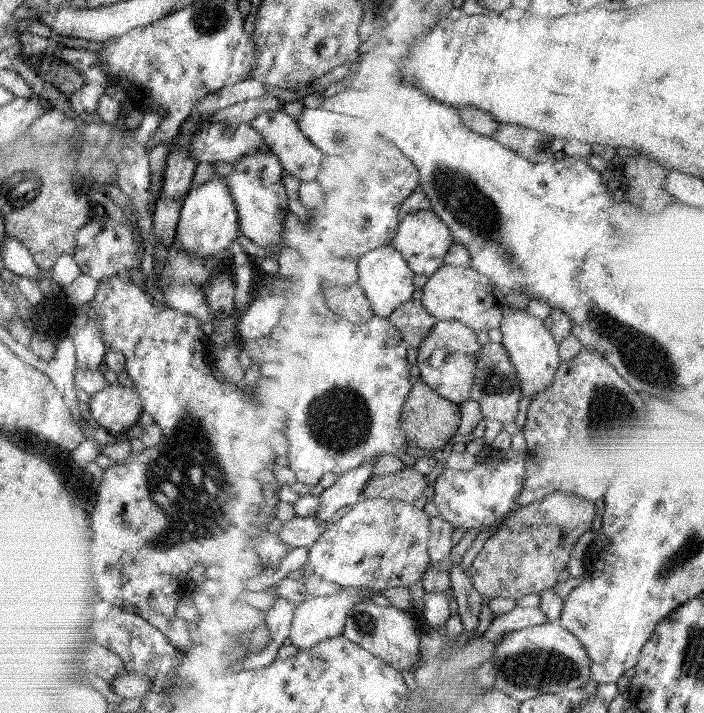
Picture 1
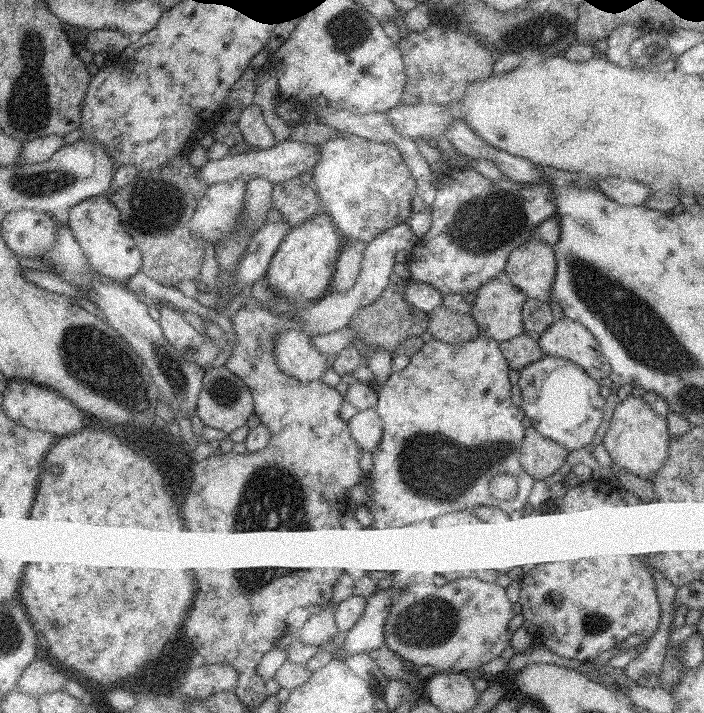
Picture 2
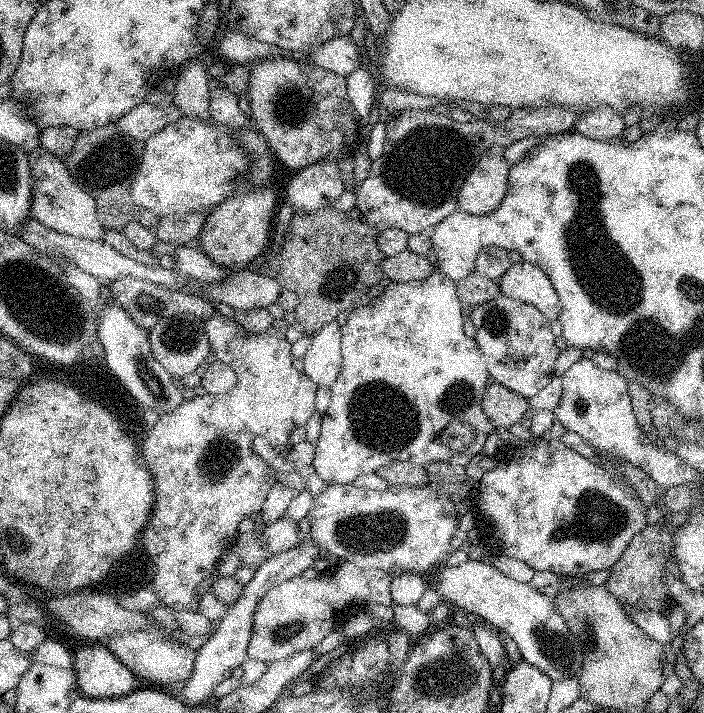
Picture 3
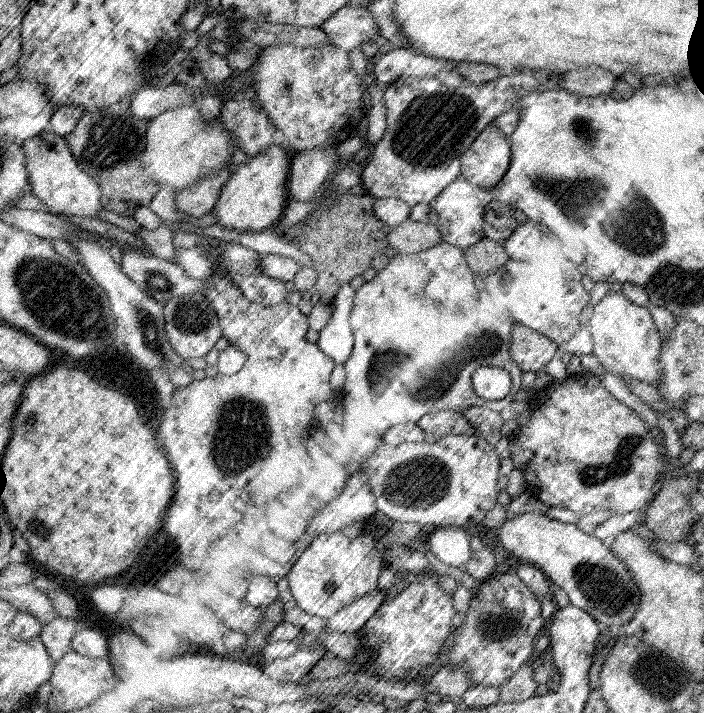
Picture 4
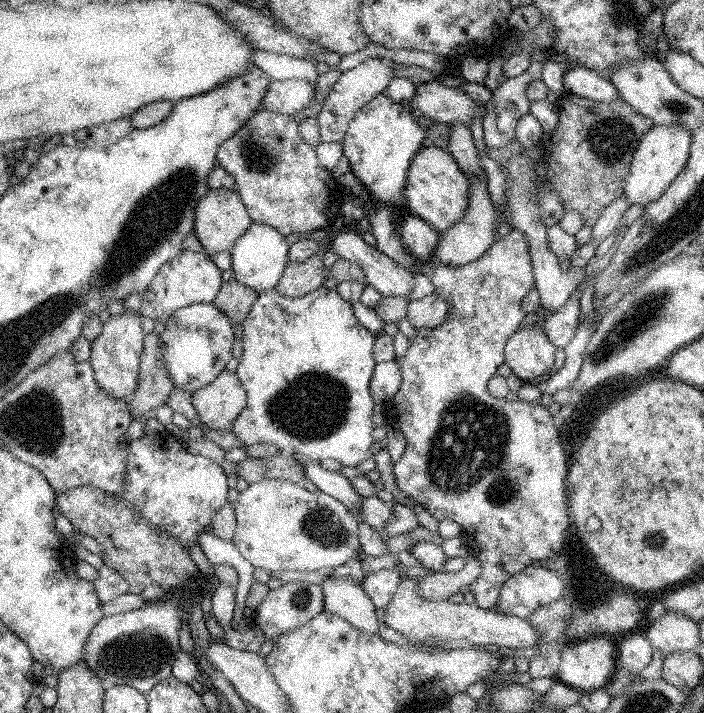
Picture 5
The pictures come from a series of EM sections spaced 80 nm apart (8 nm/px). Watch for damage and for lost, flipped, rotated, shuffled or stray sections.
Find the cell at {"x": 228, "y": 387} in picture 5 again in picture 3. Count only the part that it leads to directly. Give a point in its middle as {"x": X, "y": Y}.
{"x": 503, "y": 408}

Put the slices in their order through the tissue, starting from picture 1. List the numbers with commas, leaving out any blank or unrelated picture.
1, 5, 2, 4, 3

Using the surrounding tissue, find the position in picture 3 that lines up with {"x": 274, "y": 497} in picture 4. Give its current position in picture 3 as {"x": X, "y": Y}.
{"x": 247, "y": 517}

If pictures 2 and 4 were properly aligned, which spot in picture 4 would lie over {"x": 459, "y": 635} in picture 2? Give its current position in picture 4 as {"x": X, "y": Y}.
{"x": 453, "y": 492}

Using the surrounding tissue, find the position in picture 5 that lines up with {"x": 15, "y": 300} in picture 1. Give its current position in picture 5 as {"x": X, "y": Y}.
{"x": 626, "y": 246}

